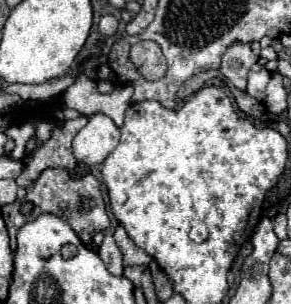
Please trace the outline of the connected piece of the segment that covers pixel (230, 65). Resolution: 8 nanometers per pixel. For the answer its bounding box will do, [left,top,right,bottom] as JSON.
[221,42,259,90]

